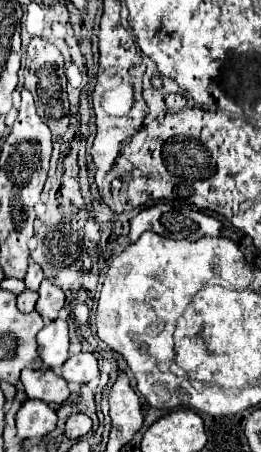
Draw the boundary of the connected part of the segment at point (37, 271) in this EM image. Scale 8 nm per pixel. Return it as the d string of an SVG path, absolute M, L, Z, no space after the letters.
M30 262L30 266L28 266L28 272L26 272L26 278L24 278L24 284L26 284L26 288L36 292L42 280L44 280L44 276L42 276L42 268L40 268L36 262Z

